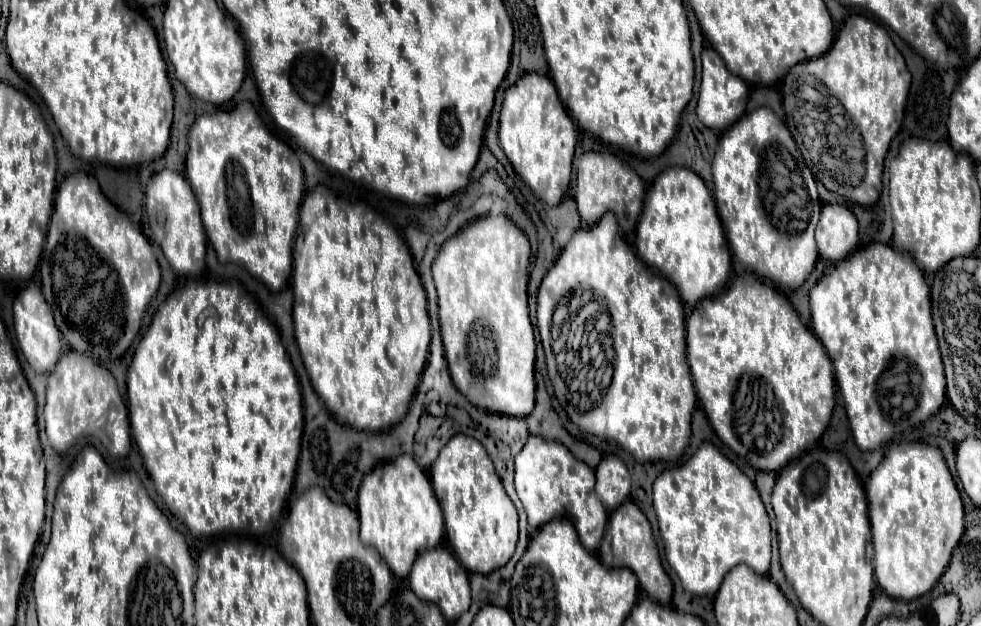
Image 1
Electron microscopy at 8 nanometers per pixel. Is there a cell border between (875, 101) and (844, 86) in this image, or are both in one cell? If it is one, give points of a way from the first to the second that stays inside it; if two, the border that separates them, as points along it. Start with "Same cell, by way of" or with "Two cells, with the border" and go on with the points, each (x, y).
Same cell, by way of (858, 102)

